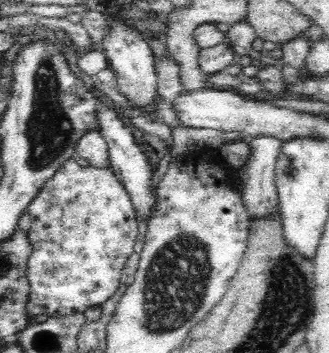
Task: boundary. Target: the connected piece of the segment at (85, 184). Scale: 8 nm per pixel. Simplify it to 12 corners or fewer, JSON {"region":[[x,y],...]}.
{"region":[[69,157],[27,209],[28,317],[102,305],[138,224]]}

